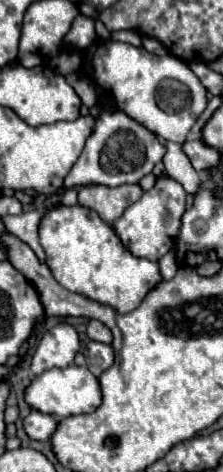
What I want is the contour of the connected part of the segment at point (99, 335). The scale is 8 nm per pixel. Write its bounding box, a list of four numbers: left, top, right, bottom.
[86,319,112,343]

